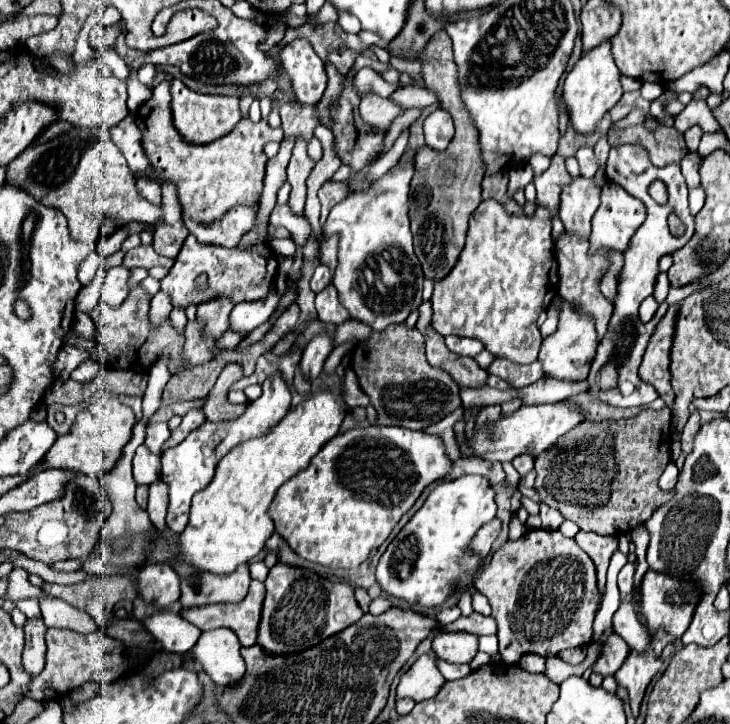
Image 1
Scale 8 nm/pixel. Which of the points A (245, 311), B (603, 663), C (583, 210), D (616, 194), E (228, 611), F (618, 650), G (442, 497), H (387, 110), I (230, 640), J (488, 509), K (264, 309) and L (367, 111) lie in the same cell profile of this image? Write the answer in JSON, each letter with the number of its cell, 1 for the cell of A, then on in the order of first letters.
{"A":1,"B":2,"C":3,"D":4,"E":5,"F":2,"G":6,"H":7,"I":8,"J":6,"K":1,"L":7}

